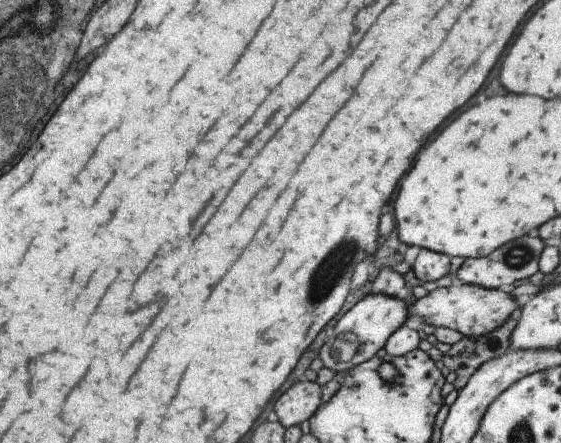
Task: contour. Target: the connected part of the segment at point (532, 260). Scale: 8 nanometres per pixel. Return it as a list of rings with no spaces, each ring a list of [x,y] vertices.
[[[527,234],[518,237],[485,257],[465,259],[456,273],[457,282],[489,289],[501,289],[501,287],[513,285],[515,281],[529,279],[531,275],[540,270],[538,263],[544,247],[544,241],[539,236],[531,237]]]

